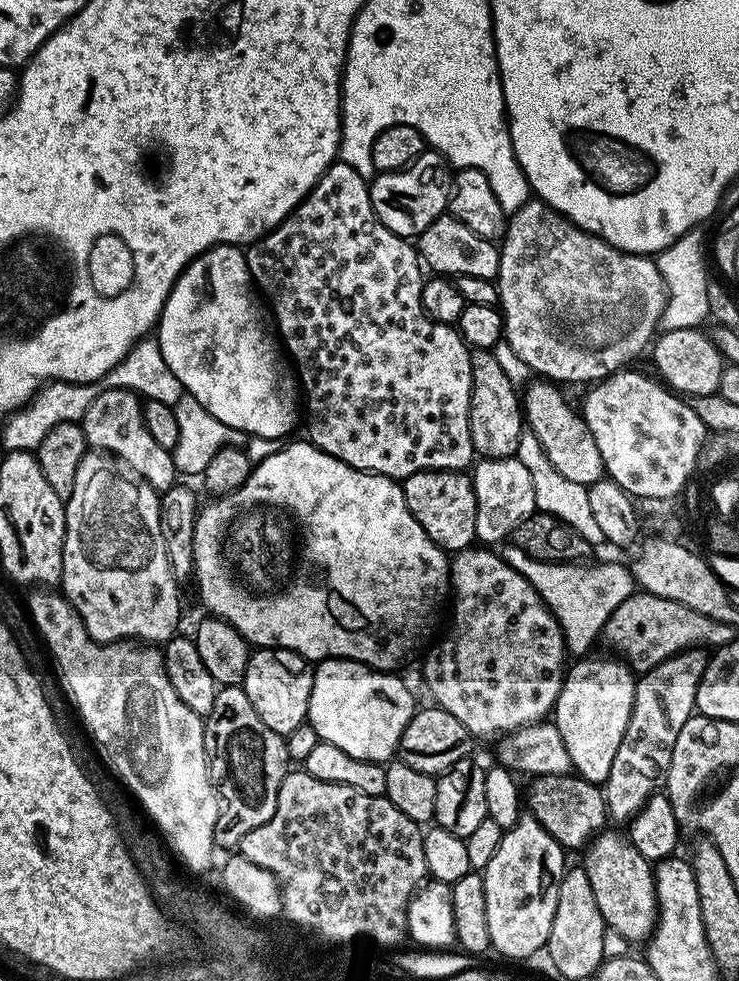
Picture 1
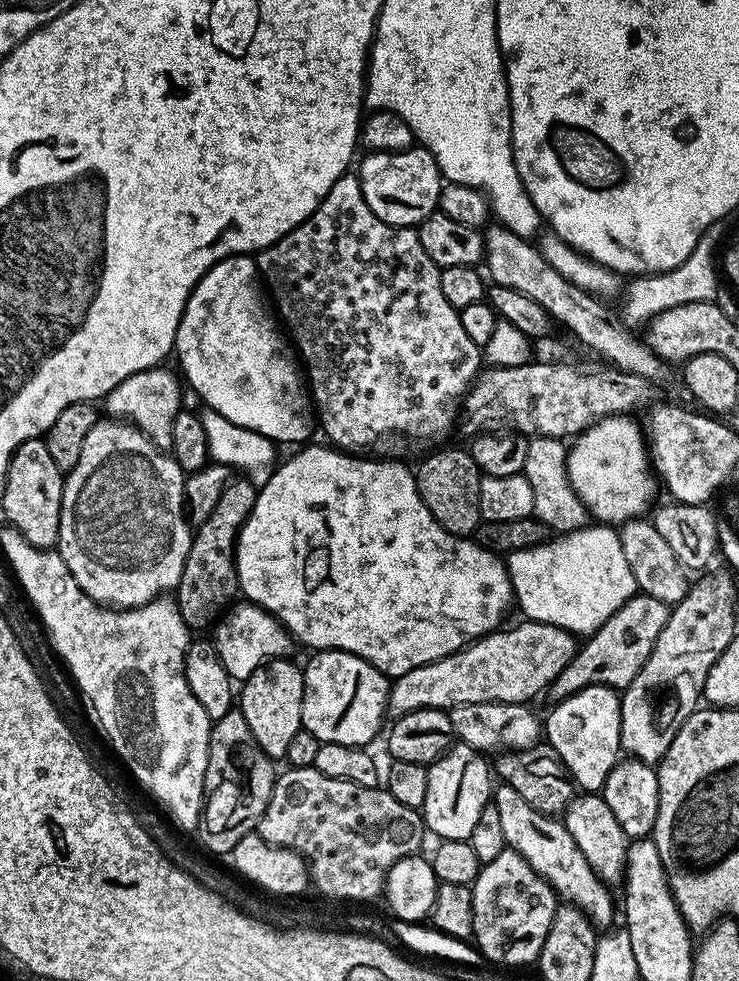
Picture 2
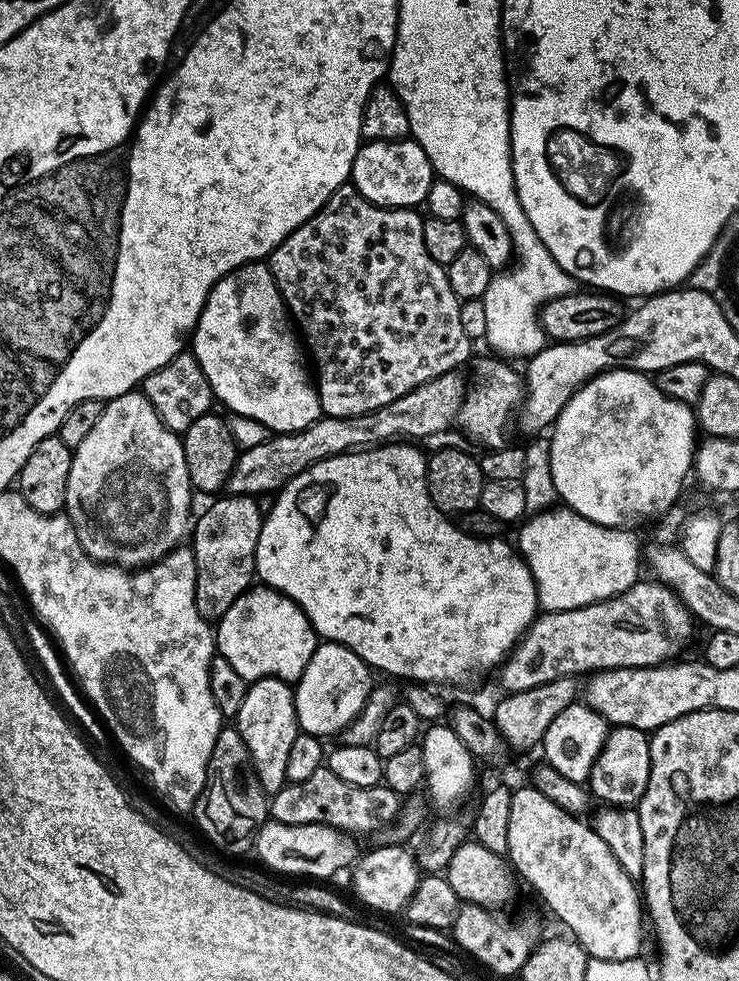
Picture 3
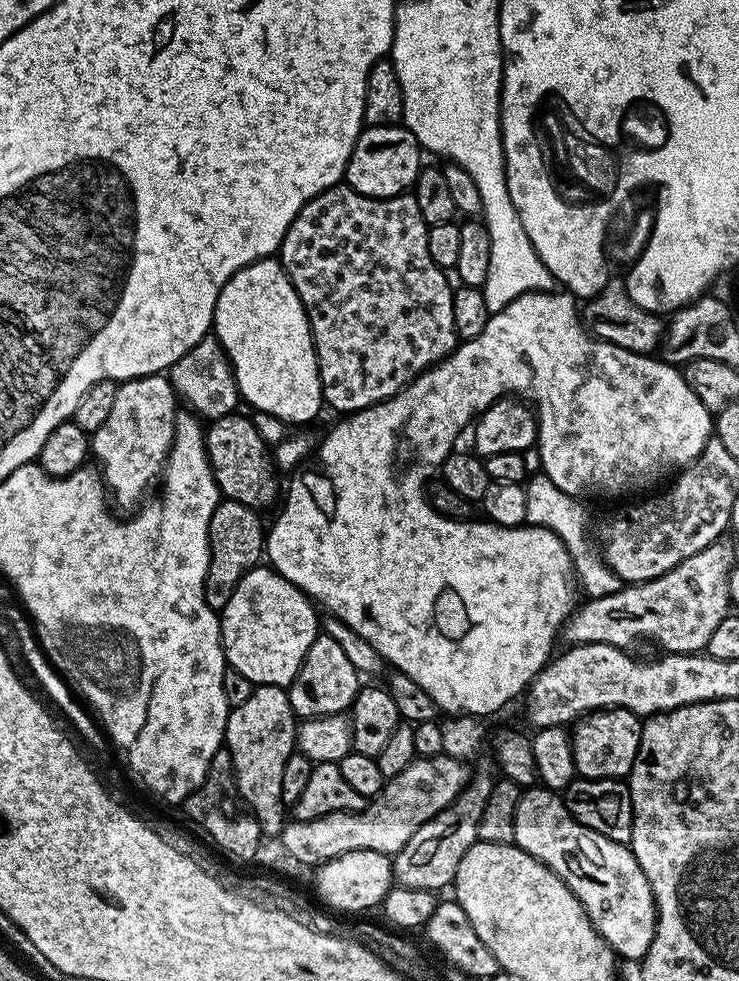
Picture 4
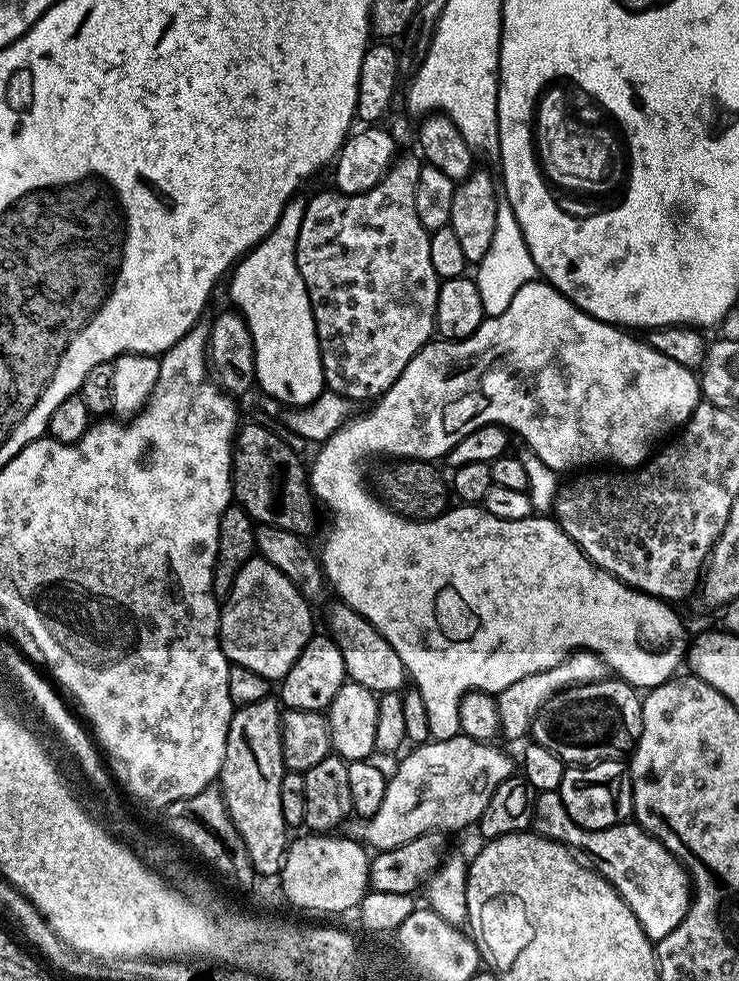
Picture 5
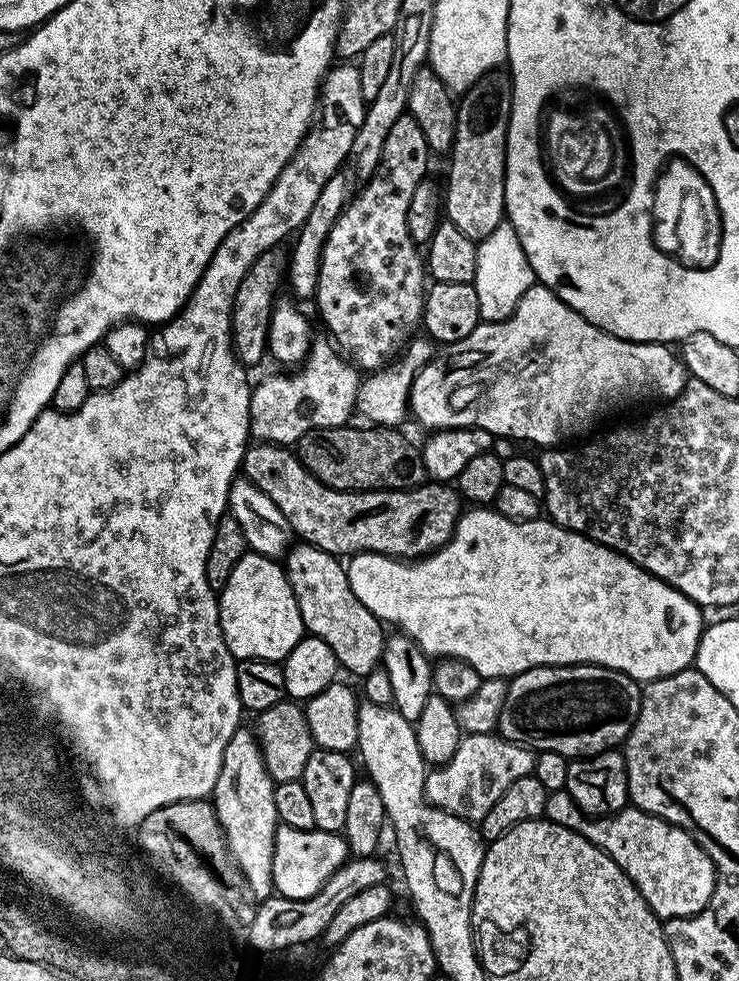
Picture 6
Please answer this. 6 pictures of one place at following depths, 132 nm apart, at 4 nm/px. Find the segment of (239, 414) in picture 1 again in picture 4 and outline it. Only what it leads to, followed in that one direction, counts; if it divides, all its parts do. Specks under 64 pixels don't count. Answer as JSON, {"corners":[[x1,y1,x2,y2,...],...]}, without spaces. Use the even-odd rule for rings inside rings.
{"corners":[[279,259,255,260,222,286,211,331,232,364,240,399,288,426,308,426,324,404,312,328]]}

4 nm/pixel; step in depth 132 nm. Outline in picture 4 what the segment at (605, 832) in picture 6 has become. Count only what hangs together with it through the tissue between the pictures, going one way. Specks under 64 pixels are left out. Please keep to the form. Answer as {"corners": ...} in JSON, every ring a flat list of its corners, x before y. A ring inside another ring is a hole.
{"corners":[[533,786,521,791,518,810,514,814,514,842,526,854,538,858,578,898,584,913,598,930,600,937,612,947,617,957,625,961,643,961,650,950,650,942,656,929,656,899,652,896,650,882,642,874,642,866,634,858,631,847,619,844,586,826,582,826,568,812,563,799,553,789]]}

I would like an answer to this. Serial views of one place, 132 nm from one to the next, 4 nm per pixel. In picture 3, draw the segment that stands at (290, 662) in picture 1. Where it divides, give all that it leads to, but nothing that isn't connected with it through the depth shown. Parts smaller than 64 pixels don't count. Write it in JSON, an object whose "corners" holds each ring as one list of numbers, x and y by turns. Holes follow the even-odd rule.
{"corners":[[271,676,249,683,242,710,234,718,234,727,242,734,242,742,250,750,258,782,265,793,282,790,286,783,286,761,290,755,290,745,294,743,298,731,296,723,296,693,287,680]]}

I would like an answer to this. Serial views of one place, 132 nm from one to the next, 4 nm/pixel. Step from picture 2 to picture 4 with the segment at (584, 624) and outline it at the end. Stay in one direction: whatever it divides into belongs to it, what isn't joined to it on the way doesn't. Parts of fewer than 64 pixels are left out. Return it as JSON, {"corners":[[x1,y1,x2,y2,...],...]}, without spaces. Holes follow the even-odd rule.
{"corners":[[532,474,526,480,526,521,534,528,548,528,566,546,572,559,572,567,576,570,576,578,583,595,588,598,605,596,619,592,622,582,614,575,598,555,597,549,588,541,588,512,577,497,566,494,550,482,543,474]]}

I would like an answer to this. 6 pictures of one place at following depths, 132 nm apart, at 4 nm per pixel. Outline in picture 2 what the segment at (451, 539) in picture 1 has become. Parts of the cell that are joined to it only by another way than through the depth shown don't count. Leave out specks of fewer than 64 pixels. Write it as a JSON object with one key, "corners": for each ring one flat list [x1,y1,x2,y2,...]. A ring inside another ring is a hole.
{"corners":[[440,448,432,452,420,465,415,465,414,475,418,494,426,502,426,510,450,534,471,537,481,524,478,490,482,473,474,462,471,451,464,448]]}

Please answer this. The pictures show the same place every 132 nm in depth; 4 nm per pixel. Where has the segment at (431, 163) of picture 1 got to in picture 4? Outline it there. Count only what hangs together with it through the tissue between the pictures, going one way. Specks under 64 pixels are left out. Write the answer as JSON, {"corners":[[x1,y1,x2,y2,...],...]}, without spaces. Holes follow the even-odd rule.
{"corners":[[400,124,365,127,356,139,356,145,344,171,347,187,363,196,385,200,407,193,413,187,422,167,422,149,414,134]]}

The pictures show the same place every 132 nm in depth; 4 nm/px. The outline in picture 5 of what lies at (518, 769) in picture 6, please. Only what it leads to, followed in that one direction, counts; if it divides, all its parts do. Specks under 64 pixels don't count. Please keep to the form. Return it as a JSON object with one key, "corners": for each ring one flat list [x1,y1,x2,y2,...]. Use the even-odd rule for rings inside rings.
{"corners":[[461,734,449,740,429,739,427,744,417,744,408,750,412,752,405,751,399,757,401,760,396,773,388,776,386,798,382,798,382,806,378,806,378,810,374,810,374,814,367,819,357,819,351,835,363,841,369,849,385,852,427,832,451,834,455,828,464,828,467,824,475,825,482,810,486,810,486,802,490,802,490,794,494,794,496,787,514,772,511,758,502,749,495,748,496,746,495,743,483,744]]}

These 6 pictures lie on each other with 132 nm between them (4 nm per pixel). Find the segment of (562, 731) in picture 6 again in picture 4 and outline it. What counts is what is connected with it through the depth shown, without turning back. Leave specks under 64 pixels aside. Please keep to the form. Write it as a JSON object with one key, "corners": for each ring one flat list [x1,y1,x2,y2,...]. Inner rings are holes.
{"corners":[[605,708,579,717,570,732,576,776,585,780,618,780,628,777,638,754,641,727,641,717,625,708]]}

